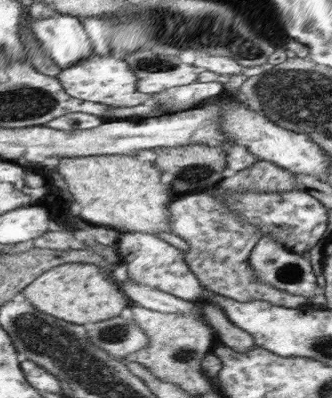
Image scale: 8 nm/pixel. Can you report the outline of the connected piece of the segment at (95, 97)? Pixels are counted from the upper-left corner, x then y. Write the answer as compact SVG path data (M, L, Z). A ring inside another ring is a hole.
M92 53L89 60L82 60L67 67L56 76L56 79L70 97L78 97L84 101L94 101L94 103L112 105L112 107L134 107L148 99L146 95L134 89L136 79L132 71L126 67L124 59L114 57L112 54L99 56Z

